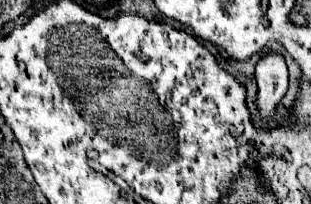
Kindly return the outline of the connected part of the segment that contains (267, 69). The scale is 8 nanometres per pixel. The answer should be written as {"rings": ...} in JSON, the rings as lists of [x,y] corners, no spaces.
{"rings":[[[270,52],[262,56],[256,64],[256,82],[258,82],[258,106],[262,116],[272,116],[276,104],[288,90],[288,68],[282,54]]]}

